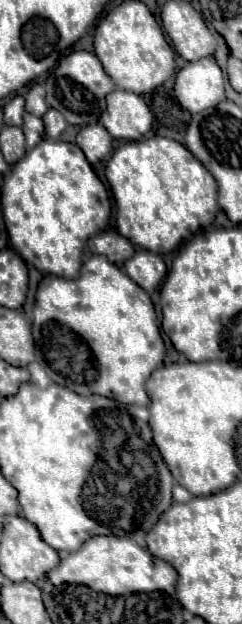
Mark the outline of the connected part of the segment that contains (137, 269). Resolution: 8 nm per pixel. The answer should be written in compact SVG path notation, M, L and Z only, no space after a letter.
M137 250L135 256L125 262L123 268L127 276L131 276L131 280L135 280L135 284L139 284L149 294L163 282L167 274L163 258L149 250Z

